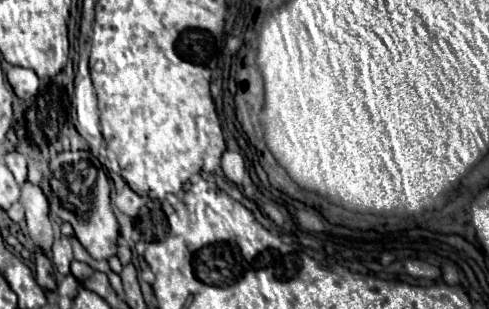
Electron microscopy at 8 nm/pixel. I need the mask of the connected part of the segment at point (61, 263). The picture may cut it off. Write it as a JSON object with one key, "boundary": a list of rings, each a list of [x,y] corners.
{"boundary":[[[60,237],[52,245],[52,263],[62,275],[70,275],[70,261],[74,259],[72,255],[72,245],[66,237]]]}

